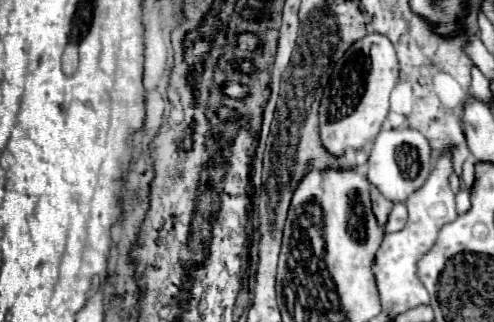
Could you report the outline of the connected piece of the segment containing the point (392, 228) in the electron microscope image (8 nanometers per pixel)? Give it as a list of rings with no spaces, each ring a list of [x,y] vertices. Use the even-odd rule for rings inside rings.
[[[394,204],[392,212],[390,212],[390,218],[388,218],[388,224],[386,224],[384,230],[386,230],[386,232],[396,232],[396,230],[404,228],[406,218],[408,218],[406,206],[404,206],[404,204]]]

